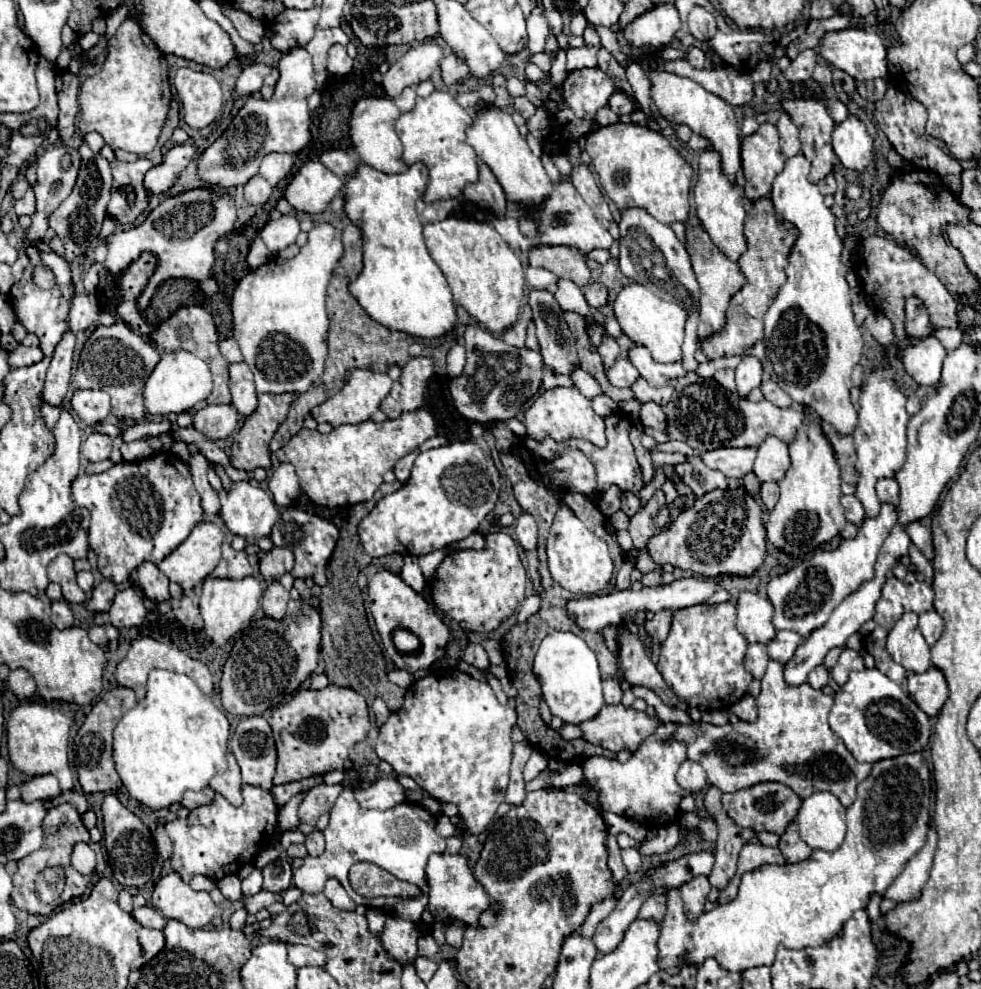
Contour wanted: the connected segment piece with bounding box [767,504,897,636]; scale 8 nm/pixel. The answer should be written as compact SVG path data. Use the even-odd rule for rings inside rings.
M883 504L879 516L863 520L857 538L843 540L837 550L817 552L815 556L807 558L801 566L773 578L767 586L767 596L775 606L773 624L777 630L793 630L801 636L811 634L813 630L821 628L835 606L853 594L863 582L873 578L873 566L877 554L881 550L883 540L889 536L891 528L897 522L897 508L891 504Z

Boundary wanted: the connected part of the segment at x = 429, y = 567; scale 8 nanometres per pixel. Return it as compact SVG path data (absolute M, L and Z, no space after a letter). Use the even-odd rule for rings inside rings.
M441 548L441 550L435 550L435 552L429 552L429 554L423 554L423 556L419 556L419 566L421 566L423 574L425 574L427 578L431 578L431 576L435 574L437 566L443 562L443 558L445 558L445 556L447 556L447 550L445 550L445 548Z

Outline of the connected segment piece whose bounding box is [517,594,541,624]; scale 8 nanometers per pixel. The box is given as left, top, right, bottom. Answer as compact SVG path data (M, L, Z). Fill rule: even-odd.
M533 594L533 596L529 596L523 604L521 604L521 610L519 610L519 614L517 614L517 620L519 620L519 624L523 624L531 614L535 614L537 610L539 610L539 606L541 606L541 598L537 596L537 594Z

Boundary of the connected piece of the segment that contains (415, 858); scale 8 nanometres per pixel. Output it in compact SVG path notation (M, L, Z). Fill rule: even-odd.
M345 788L337 798L329 813L329 826L323 830L325 836L325 852L319 858L307 856L303 866L293 872L293 884L301 888L305 894L319 894L325 888L329 878L337 878L347 894L355 900L355 904L363 904L367 908L379 908L391 916L405 918L409 922L419 922L421 914L427 910L427 880L425 880L425 866L427 858L435 852L445 852L445 840L435 832L435 816L429 814L419 804L399 804L391 810L365 810L356 800L350 800L349 788ZM355 862L373 862L393 876L411 882L421 888L423 896L415 900L403 898L363 898L359 896L349 880L349 868Z

